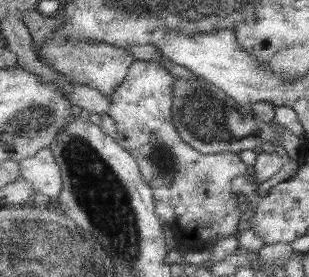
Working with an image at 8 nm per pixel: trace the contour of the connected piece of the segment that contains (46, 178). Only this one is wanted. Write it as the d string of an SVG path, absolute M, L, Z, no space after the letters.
M49 147L41 150L35 158L25 159L19 162L21 177L43 195L52 199L60 197L64 183L61 166L55 160L53 151Z

